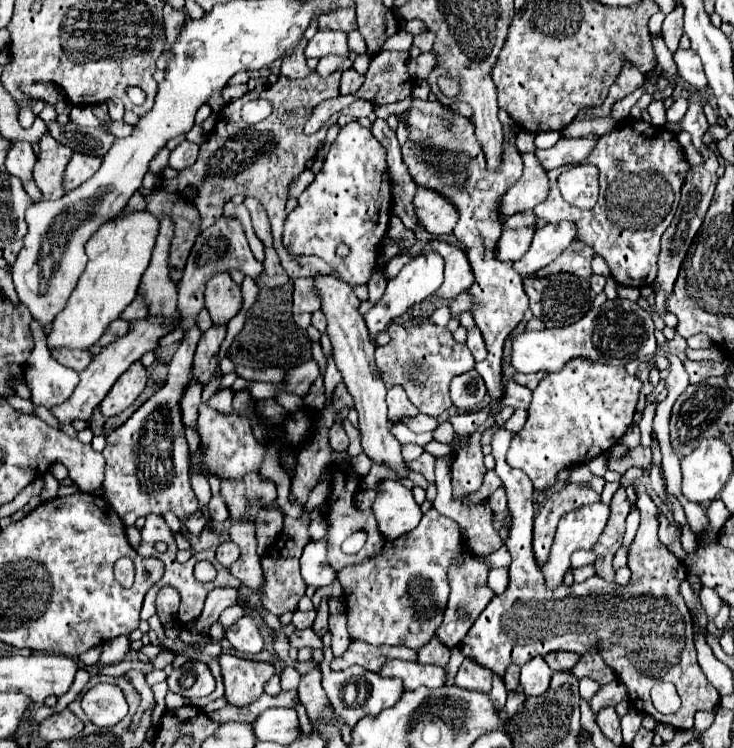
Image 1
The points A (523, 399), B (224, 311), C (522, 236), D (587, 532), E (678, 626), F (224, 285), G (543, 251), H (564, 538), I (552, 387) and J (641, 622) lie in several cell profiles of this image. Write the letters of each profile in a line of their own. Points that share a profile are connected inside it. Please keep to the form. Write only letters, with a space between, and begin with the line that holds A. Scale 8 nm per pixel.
A
B F
C
D H
E J
G
I

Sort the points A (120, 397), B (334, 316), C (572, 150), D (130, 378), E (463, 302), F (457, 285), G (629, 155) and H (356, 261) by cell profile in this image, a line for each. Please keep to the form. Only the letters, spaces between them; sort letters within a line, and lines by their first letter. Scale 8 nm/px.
A D
B
C
E
F
G
H

